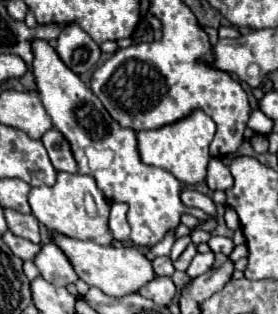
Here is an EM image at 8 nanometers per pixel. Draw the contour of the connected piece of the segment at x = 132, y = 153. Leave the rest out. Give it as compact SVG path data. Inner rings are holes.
M43 40L33 42L33 76L37 80L37 88L43 100L43 106L47 114L53 120L53 126L65 136L65 140L71 146L71 152L77 160L79 174L89 174L97 180L99 190L111 200L111 202L125 202L129 206L127 210L127 222L131 226L131 240L137 246L155 246L163 240L163 236L171 230L175 230L181 224L181 214L197 214L195 208L189 208L181 202L181 182L167 170L147 166L143 164L139 150L137 150L137 132L131 128L121 128L111 114L101 106L101 100L85 86L85 82L71 72L57 56L57 52ZM85 148L97 148L97 150L113 150L115 158L109 168L105 170L91 170L87 166Z

